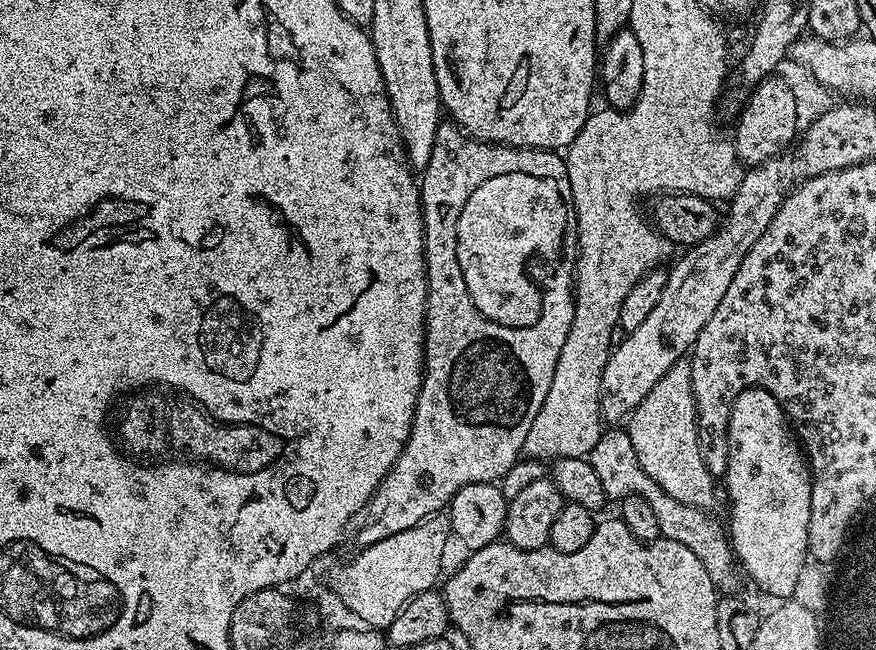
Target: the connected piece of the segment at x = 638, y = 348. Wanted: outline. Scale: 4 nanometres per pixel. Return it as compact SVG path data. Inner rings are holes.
M769 162L741 175L738 190L727 201L728 217L725 220L723 217L722 226L717 227L710 238L691 245L685 251L688 253L678 257L676 265L667 269L665 288L654 310L642 326L627 333L623 337L625 340L609 352L600 383L600 415L605 425L619 425L633 415L670 366L691 353L698 334L702 334L706 322L710 322L710 314L718 310L718 302L722 302L726 290L730 290L730 282L734 282L742 258L746 258L754 242L766 234L766 226L770 226L774 214L778 214L782 206L786 187L778 165Z

